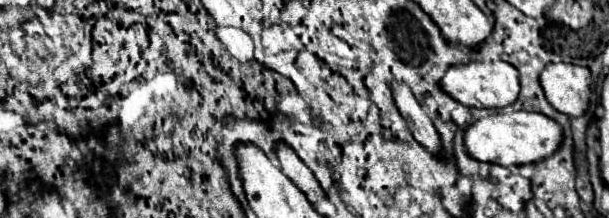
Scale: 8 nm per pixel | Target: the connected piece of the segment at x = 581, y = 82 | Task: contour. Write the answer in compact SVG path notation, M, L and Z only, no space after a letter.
M548 63L540 73L546 101L568 117L582 115L588 99L588 69L572 63Z

